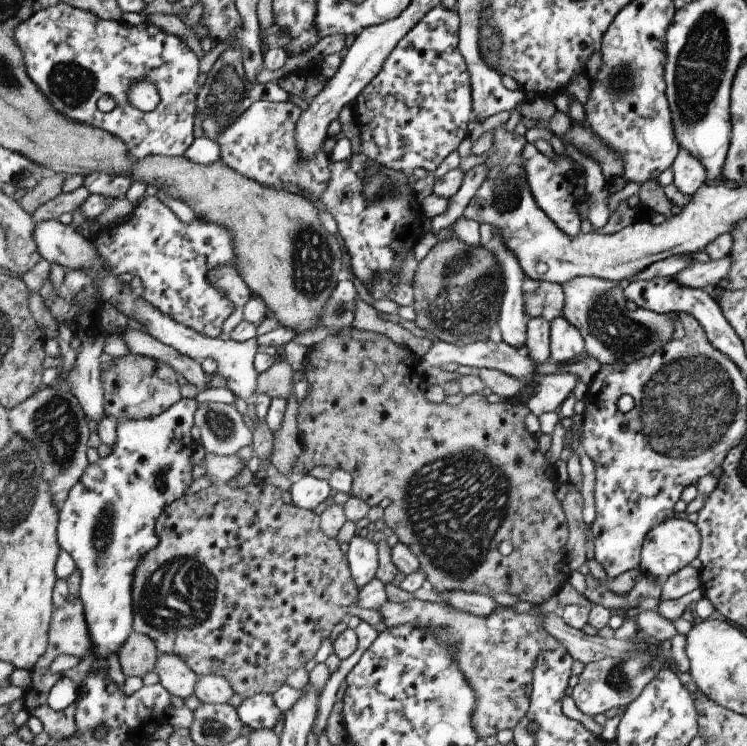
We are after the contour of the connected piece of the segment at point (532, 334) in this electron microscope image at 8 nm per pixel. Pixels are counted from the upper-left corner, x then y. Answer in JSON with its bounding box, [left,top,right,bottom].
[526,317,552,364]

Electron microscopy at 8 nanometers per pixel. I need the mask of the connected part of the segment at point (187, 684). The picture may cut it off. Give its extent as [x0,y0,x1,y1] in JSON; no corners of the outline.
[156,654,198,698]

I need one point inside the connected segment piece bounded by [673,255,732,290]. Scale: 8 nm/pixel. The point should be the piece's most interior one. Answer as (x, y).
(697, 275)

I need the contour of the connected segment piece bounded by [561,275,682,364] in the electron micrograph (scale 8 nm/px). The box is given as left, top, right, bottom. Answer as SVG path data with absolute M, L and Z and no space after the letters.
M585 275L576 276L565 281L561 286L565 293L564 317L571 326L574 326L584 340L584 353L595 357L600 364L612 364L621 361L624 363L633 362L652 355L652 352L664 345L669 339L677 338L682 332L680 327L675 326L675 314L654 313L647 309L637 307L636 310L625 309L623 294L625 282L610 281Z

